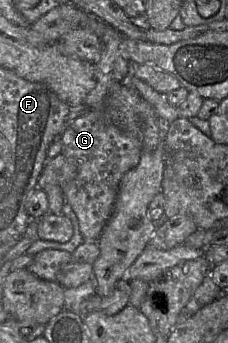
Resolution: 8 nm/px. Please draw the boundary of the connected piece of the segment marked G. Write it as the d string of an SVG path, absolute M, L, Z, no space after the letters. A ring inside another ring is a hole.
M104 109L87 110L73 121L67 123L60 137L63 144L61 153L77 170L76 177L68 182L63 189L65 202L75 212L85 241L97 241L113 212L119 184L123 175L139 164L142 142L115 126Z

